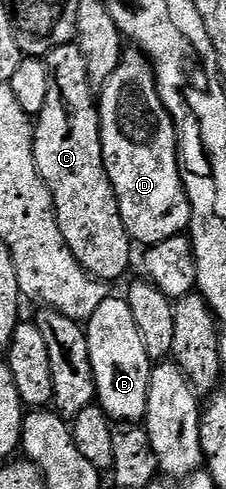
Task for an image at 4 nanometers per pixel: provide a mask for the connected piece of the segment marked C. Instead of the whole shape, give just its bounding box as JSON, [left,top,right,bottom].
[33,42,135,281]

